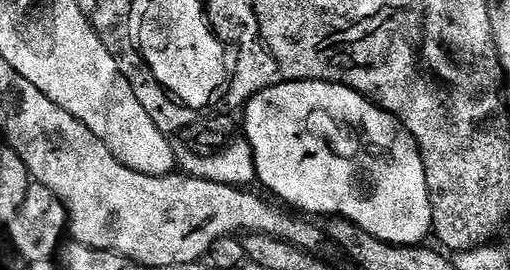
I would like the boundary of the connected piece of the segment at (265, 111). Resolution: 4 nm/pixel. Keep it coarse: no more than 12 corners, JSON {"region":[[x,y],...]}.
{"region":[[331,81],[260,91],[254,177],[389,245],[434,228],[410,132]]}

